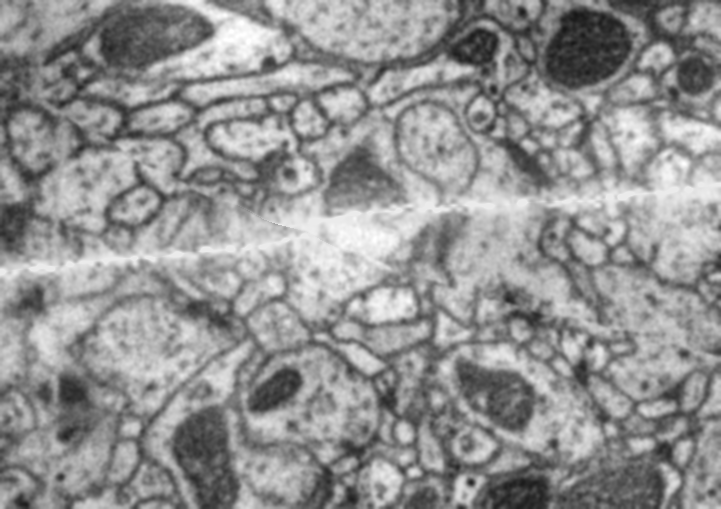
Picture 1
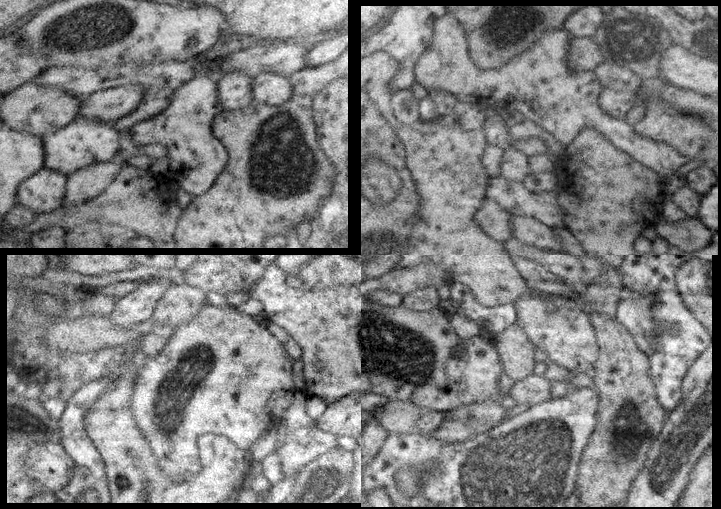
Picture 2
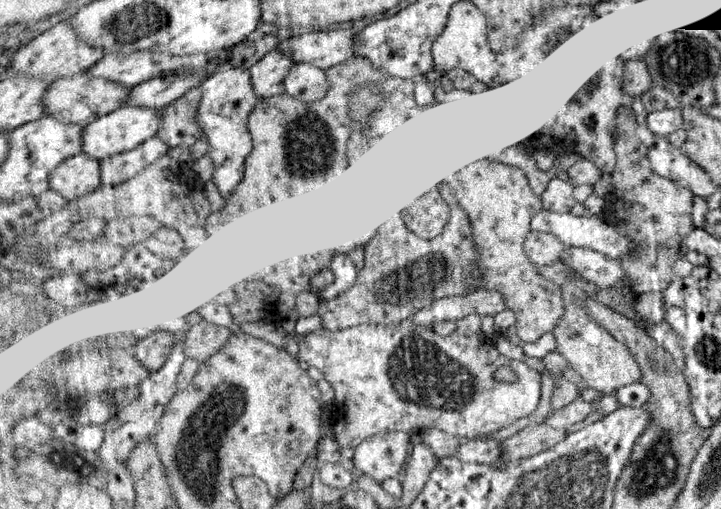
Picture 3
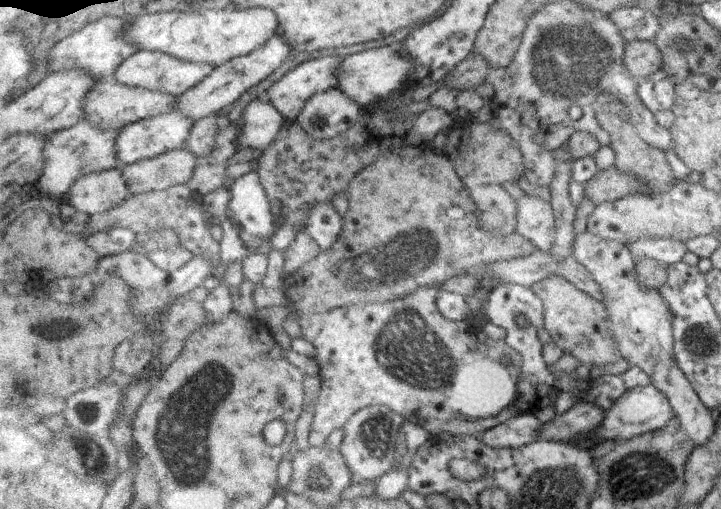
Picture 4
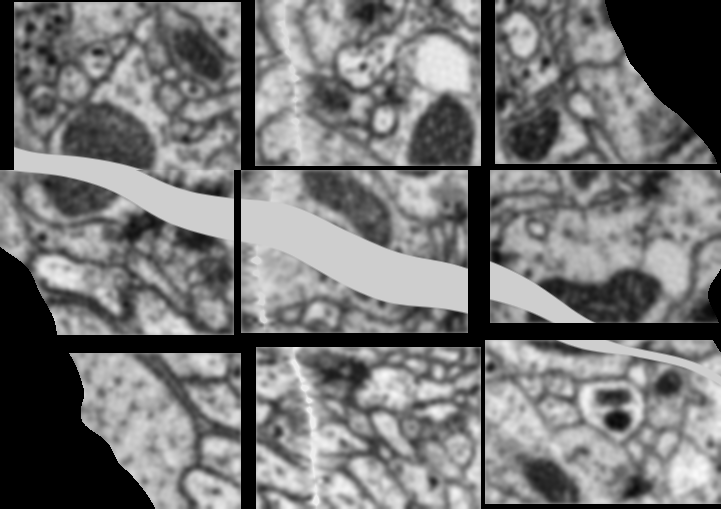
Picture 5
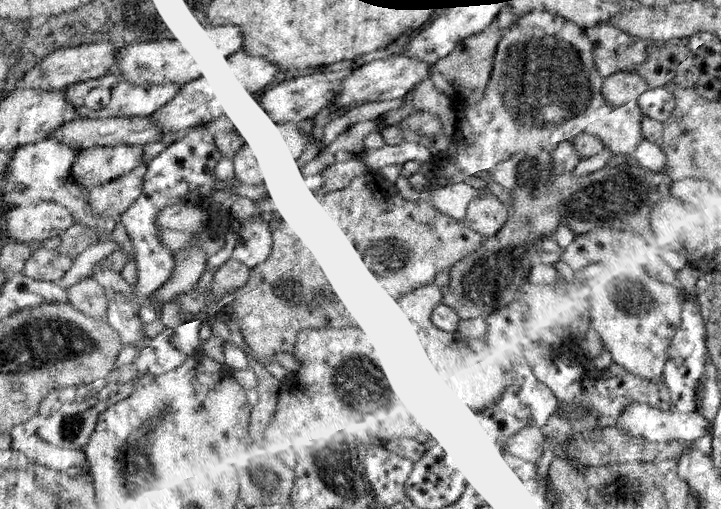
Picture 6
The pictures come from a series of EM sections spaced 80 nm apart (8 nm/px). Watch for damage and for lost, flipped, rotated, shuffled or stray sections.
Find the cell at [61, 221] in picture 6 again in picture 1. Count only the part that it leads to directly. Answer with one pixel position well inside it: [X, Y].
[136, 208]

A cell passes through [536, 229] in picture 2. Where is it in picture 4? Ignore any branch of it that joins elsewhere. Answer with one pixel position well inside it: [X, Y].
[642, 321]

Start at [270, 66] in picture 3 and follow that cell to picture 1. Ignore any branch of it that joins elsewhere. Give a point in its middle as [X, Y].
[308, 123]

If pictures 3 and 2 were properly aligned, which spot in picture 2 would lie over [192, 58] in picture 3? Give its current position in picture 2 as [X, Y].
[160, 64]

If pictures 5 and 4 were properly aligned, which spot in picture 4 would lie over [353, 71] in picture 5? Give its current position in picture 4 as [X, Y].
[514, 304]

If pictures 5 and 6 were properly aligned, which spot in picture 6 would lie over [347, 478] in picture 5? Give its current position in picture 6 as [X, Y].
[118, 176]

